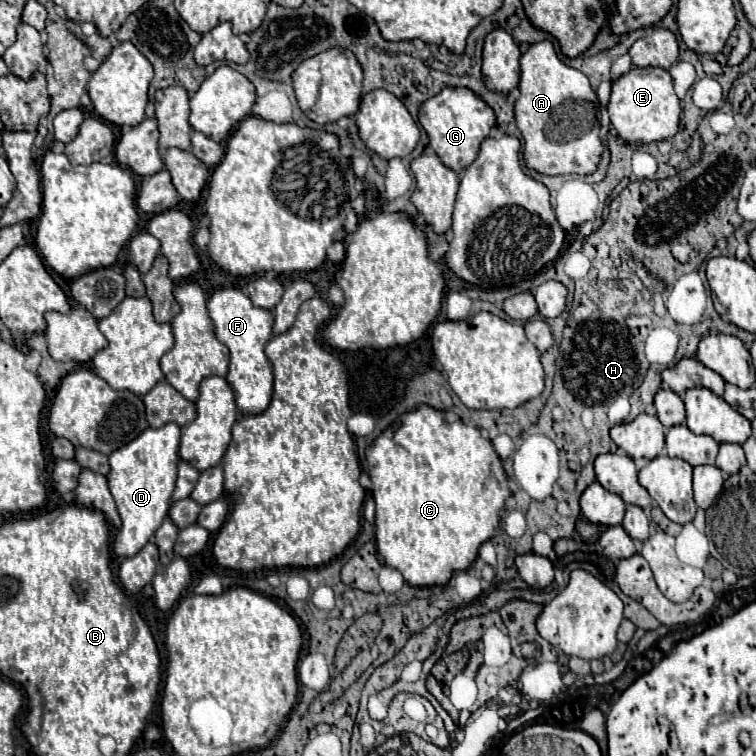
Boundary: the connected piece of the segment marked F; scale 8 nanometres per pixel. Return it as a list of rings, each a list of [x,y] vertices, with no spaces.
[[[220,289],[208,301],[208,313],[214,321],[216,337],[230,349],[230,371],[228,383],[236,393],[236,405],[244,415],[262,413],[272,399],[274,373],[272,363],[268,361],[264,347],[272,339],[274,315],[268,309],[252,305],[250,297],[246,297],[238,289]]]

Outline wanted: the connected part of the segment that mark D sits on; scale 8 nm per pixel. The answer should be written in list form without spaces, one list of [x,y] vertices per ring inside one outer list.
[[[166,423],[160,429],[148,427],[146,433],[136,437],[130,445],[114,451],[110,455],[110,493],[114,495],[116,507],[122,517],[122,529],[114,539],[114,553],[118,557],[132,557],[138,553],[162,525],[168,509],[172,505],[170,497],[178,477],[178,447],[180,447],[182,429],[174,423]]]

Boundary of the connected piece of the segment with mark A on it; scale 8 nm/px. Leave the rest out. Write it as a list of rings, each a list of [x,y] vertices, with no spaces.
[[[540,41],[520,59],[520,97],[514,105],[516,125],[524,137],[524,161],[530,169],[544,175],[592,175],[604,153],[600,139],[600,101],[588,77],[566,65],[552,41]]]

